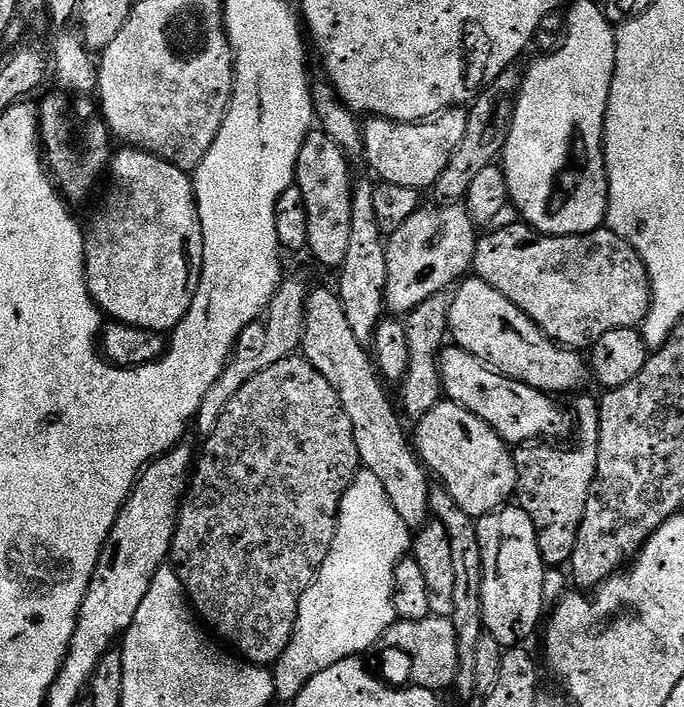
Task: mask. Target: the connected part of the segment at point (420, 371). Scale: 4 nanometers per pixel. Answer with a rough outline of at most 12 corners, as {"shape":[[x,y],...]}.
{"shape":[[447,295],[407,313],[410,366],[402,412],[419,422],[441,403]]}

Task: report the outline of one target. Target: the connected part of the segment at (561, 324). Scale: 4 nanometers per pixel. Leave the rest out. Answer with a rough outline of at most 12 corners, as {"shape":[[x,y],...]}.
{"shape":[[606,226],[481,235],[475,275],[557,344],[643,325],[652,282]]}

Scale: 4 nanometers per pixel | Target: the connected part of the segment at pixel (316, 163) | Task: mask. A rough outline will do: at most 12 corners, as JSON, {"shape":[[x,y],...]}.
{"shape":[[309,135],[295,183],[307,251],[339,269],[350,245],[354,175],[332,139]]}

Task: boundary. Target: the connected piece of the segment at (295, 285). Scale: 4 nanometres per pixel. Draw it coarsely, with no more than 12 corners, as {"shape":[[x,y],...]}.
{"shape":[[285,279],[244,327],[194,428],[207,438],[230,398],[301,351],[306,288]]}

